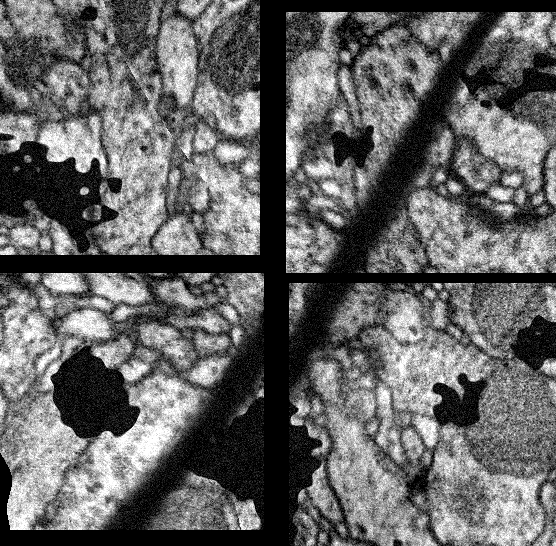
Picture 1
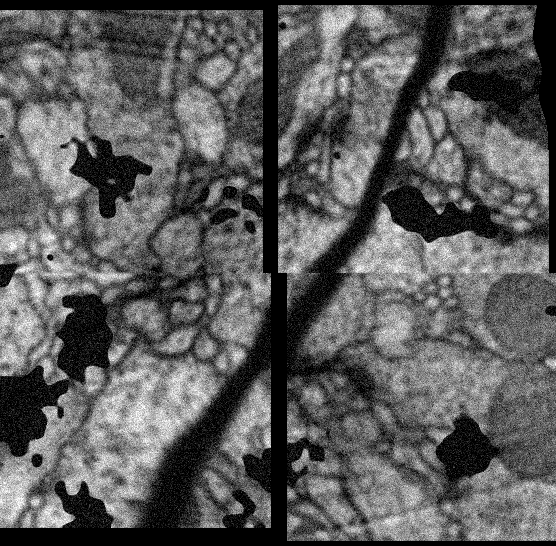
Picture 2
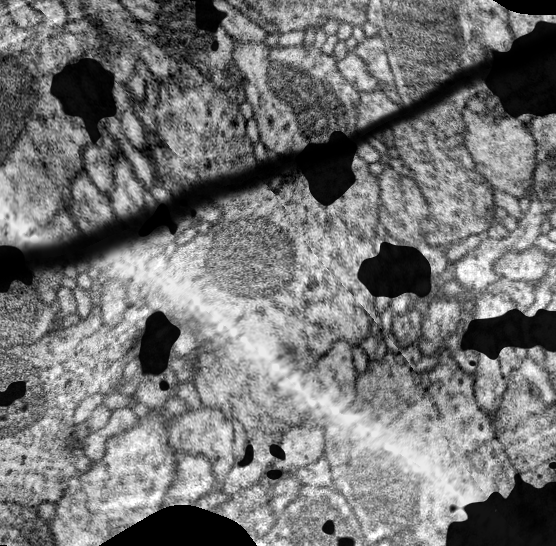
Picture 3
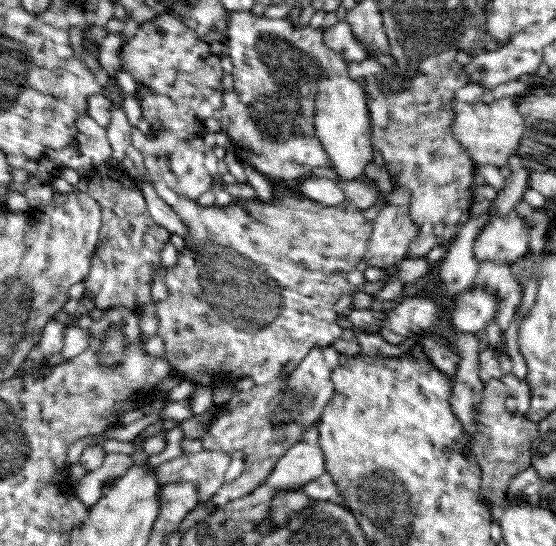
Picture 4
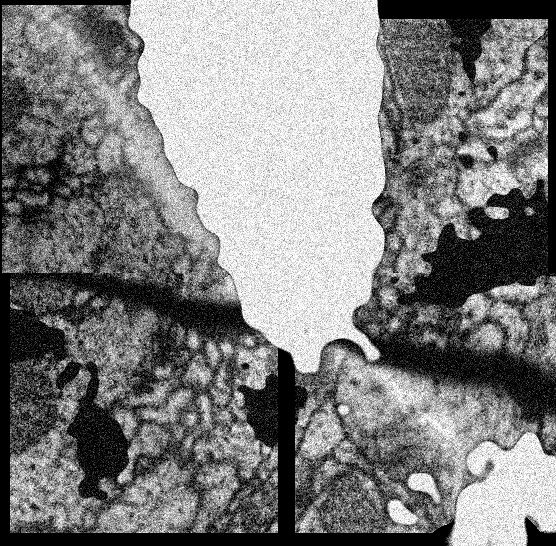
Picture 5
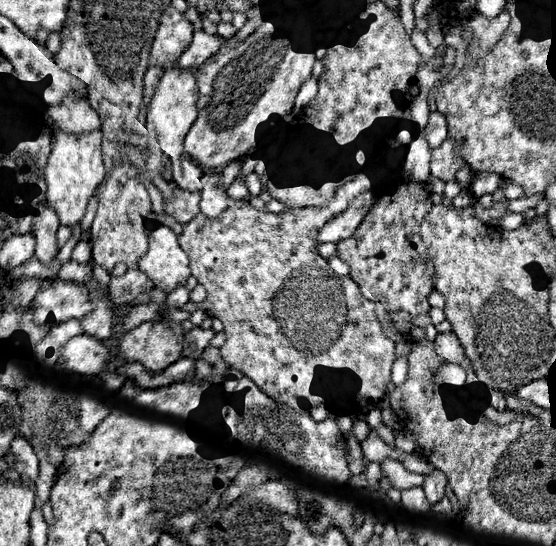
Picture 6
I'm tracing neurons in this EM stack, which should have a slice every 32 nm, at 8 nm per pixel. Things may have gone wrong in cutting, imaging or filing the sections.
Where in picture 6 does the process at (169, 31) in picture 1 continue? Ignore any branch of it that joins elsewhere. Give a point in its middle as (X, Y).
(173, 111)

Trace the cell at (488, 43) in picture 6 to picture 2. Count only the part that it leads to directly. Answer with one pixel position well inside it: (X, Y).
(480, 9)

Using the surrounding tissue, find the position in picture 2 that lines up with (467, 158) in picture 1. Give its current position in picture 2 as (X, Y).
(478, 176)

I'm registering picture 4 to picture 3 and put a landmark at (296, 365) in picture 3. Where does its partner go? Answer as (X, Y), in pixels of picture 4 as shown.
(287, 373)

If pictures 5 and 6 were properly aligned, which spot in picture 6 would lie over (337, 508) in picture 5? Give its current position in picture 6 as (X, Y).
(267, 534)

